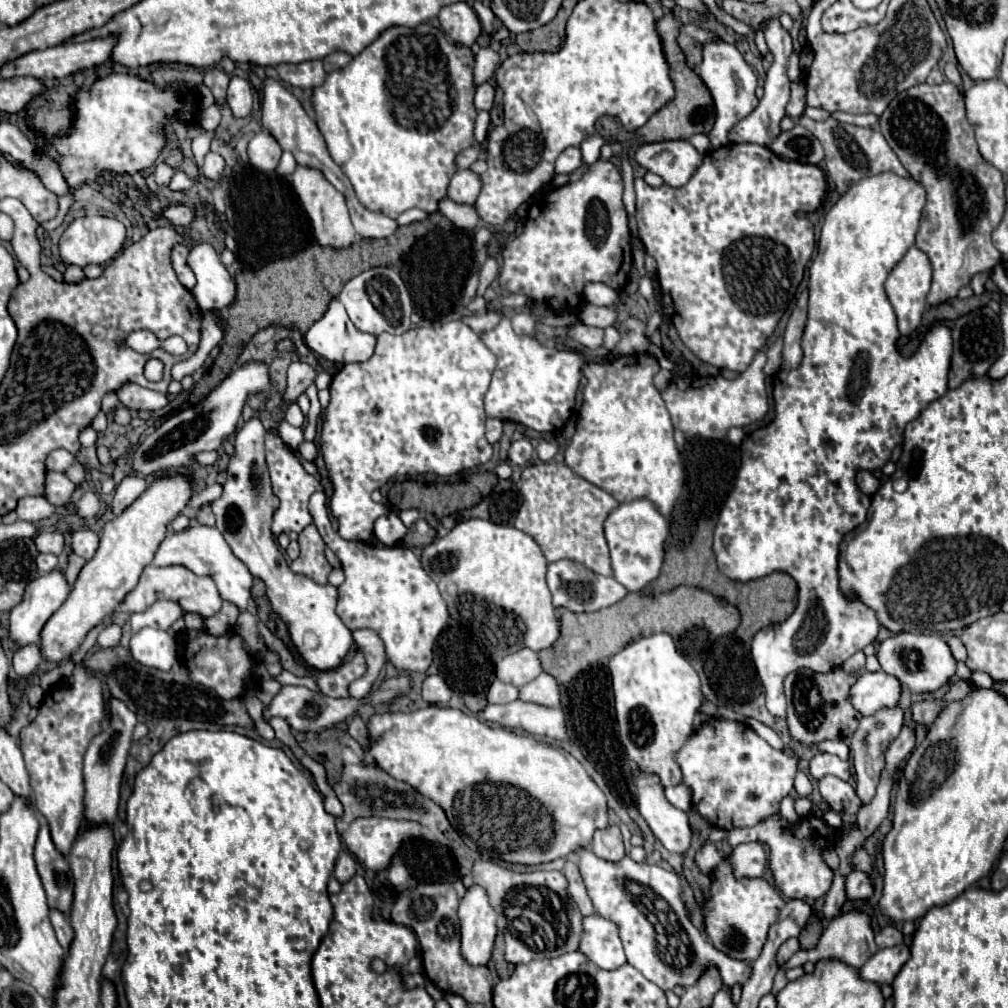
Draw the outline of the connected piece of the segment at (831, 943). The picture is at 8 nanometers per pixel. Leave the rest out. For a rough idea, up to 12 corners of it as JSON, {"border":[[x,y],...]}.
{"border":[[850,909],[826,925],[814,949],[798,951],[774,977],[786,969],[836,957],[862,967],[878,951],[872,919]]}

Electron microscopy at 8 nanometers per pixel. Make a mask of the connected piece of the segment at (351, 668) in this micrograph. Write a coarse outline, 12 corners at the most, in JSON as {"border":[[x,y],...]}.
{"border":[[360,649],[330,671],[312,671],[320,693],[348,697],[348,685],[366,673]]}

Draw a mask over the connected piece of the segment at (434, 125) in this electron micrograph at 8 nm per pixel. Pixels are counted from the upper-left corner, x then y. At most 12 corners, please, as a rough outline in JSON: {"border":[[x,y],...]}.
{"border":[[388,27],[314,89],[360,203],[434,213],[474,143],[474,57]]}

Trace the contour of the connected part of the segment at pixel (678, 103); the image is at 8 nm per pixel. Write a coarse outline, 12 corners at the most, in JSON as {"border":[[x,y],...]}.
{"border":[[680,19],[656,23],[676,97],[636,129],[638,143],[708,135],[708,87],[678,45]]}

